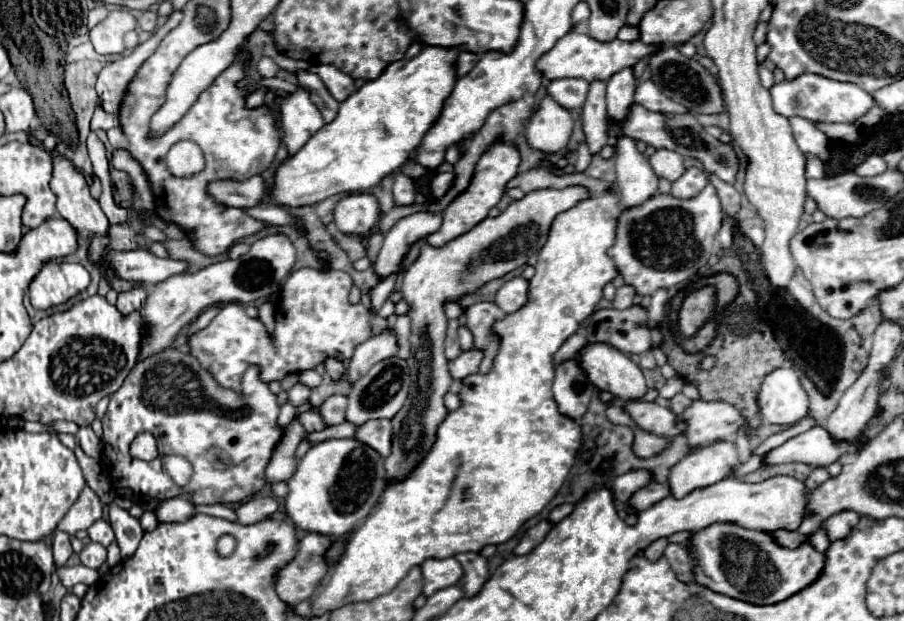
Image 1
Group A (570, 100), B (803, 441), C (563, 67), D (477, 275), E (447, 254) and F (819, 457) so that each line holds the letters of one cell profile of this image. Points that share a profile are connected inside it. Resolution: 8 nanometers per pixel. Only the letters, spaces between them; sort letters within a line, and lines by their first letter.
A
B F
C
D E

